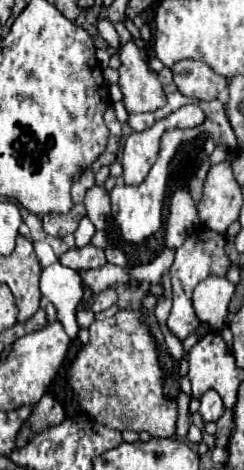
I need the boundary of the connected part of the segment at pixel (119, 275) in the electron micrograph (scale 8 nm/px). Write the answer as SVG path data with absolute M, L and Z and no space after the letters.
M106 263L100 269L78 271L78 275L80 275L82 283L86 283L94 295L98 295L100 291L104 291L104 289L108 289L112 285L130 283L130 275L124 269L120 269L118 265L112 265L112 263Z

